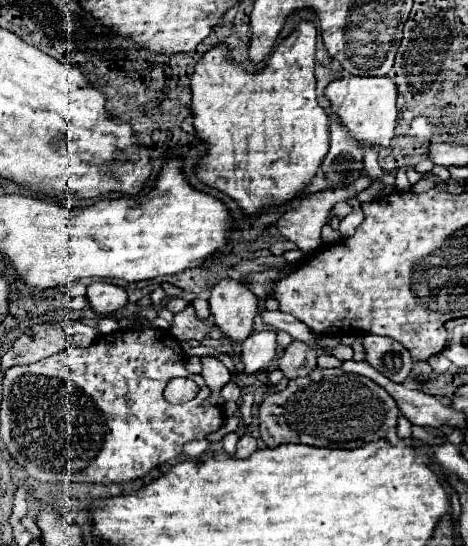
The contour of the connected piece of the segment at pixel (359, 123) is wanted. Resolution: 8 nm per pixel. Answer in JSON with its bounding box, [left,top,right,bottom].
[325,77,397,147]

